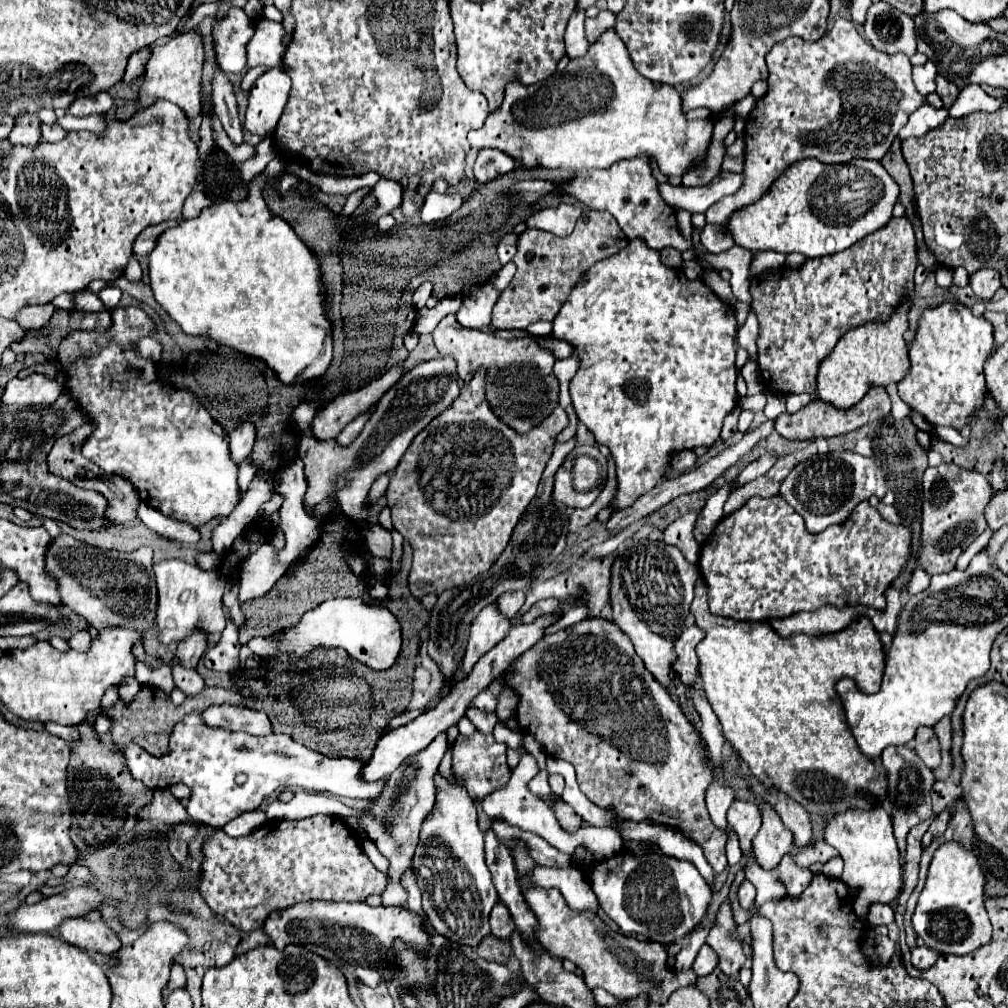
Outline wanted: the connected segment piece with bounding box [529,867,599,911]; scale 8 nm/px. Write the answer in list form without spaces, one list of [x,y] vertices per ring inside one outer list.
[[[537,867],[529,879],[537,881],[545,889],[551,889],[551,887],[561,889],[565,901],[575,911],[579,911],[579,909],[597,911],[597,907],[599,907],[597,897],[593,895],[593,889],[585,881],[585,877],[577,875],[577,869],[573,869],[573,867],[567,867],[567,869]]]

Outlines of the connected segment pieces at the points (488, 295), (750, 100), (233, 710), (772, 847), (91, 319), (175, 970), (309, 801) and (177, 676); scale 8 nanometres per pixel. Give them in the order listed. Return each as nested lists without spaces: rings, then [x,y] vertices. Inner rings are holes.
[[[491,283],[481,285],[471,295],[463,299],[461,309],[457,311],[457,321],[469,329],[485,329],[491,323],[491,309],[497,303],[499,291],[491,287]]]
[[[747,95],[741,103],[737,103],[737,105],[733,107],[733,111],[735,111],[737,117],[743,117],[743,119],[745,119],[745,117],[751,113],[753,107],[755,107],[755,97],[753,97],[753,95]]]
[[[211,705],[203,713],[205,723],[213,727],[229,727],[233,731],[249,731],[251,735],[269,735],[271,723],[263,711],[237,705]]]
[[[765,811],[763,813],[763,827],[753,839],[753,849],[751,855],[757,861],[757,865],[765,871],[777,869],[779,861],[785,855],[795,853],[795,843],[793,843],[793,833],[785,829],[781,817],[775,811]]]
[[[55,309],[51,319],[39,329],[39,331],[27,331],[23,339],[13,341],[9,349],[15,355],[23,353],[41,353],[49,355],[65,335],[69,335],[75,329],[95,329],[95,331],[105,331],[109,329],[111,323],[111,313],[109,311],[99,311],[99,313],[83,313],[83,311],[67,311],[67,309]]]
[[[173,963],[173,967],[171,967],[171,979],[169,979],[167,987],[165,987],[165,993],[171,993],[177,987],[185,987],[185,973],[183,973],[183,967],[179,963]]]
[[[297,791],[289,803],[271,801],[265,809],[269,819],[303,819],[325,813],[325,815],[349,819],[359,817],[359,809],[347,809],[339,799],[329,795],[313,795],[305,791]]]
[[[171,663],[171,671],[173,671],[175,685],[177,685],[179,689],[183,689],[183,691],[187,693],[187,697],[197,695],[197,693],[203,691],[205,683],[203,683],[203,677],[197,673],[197,669],[183,667],[181,663]]]

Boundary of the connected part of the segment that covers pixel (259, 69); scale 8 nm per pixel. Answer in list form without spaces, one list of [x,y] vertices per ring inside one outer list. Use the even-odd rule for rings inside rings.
[[[257,66],[253,69],[250,69],[246,75],[245,79],[243,79],[243,83],[241,83],[241,89],[243,91],[249,91],[255,81],[262,75],[264,75],[268,71],[268,67],[266,66]]]

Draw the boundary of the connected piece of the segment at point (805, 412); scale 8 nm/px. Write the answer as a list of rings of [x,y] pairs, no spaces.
[[[873,387],[869,389],[869,393],[865,395],[865,399],[861,399],[861,403],[849,407],[849,409],[835,409],[827,403],[821,403],[817,399],[813,399],[809,405],[805,405],[803,409],[799,409],[797,413],[783,413],[775,419],[775,431],[779,435],[783,435],[785,439],[797,439],[797,441],[805,441],[805,439],[817,439],[817,437],[833,437],[833,435],[843,435],[849,431],[855,431],[863,425],[867,425],[869,421],[879,421],[885,419],[891,411],[891,401],[889,395],[883,387]]]

